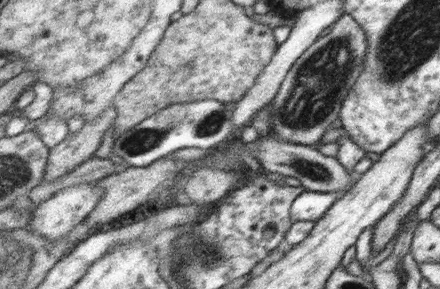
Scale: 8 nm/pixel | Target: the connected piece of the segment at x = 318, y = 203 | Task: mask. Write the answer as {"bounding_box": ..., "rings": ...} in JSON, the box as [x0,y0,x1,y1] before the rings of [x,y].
{"bounding_box":[291,189,340,222],"rings":[[[306,189],[293,202],[291,217],[294,221],[318,222],[332,208],[340,194],[335,192],[314,192]]]}

